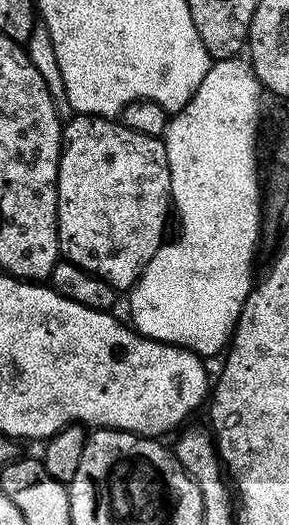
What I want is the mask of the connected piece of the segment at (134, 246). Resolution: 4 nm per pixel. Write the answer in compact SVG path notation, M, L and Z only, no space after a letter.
M75 114L66 119L63 126L63 151L59 157L59 253L66 261L85 268L85 272L96 274L105 280L117 292L130 291L145 272L149 260L158 252L165 241L163 229L167 226L167 210L172 209L169 163L166 159L166 144L162 137L154 134L142 134L123 125L115 118L98 118L96 114Z

